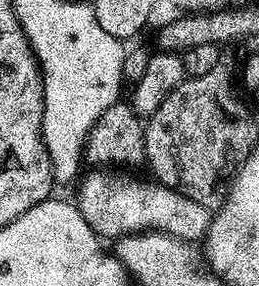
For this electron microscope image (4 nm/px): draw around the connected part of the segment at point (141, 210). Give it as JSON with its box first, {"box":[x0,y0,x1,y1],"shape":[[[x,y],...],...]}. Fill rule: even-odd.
{"box":[76,167,212,243],"shape":[[[94,167],[89,172],[78,189],[76,204],[99,238],[117,239],[157,231],[186,243],[203,240],[202,228],[209,222],[212,213],[200,203],[166,185],[159,185],[157,180],[145,181],[142,177],[129,177],[126,171],[113,173],[116,171],[110,167]]]}

